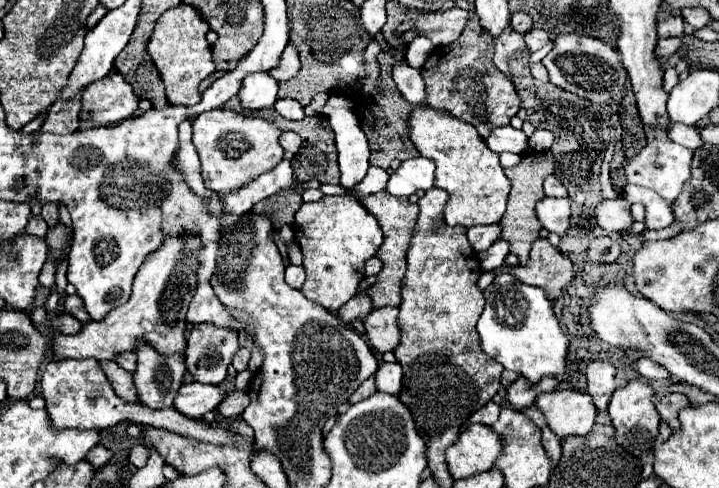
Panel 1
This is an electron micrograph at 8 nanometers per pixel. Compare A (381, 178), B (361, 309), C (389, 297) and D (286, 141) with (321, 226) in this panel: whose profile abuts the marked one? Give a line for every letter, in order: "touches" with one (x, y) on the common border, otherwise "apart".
A: touches (353, 196)
B: touches (347, 301)
C: touches (377, 222)
D: apart

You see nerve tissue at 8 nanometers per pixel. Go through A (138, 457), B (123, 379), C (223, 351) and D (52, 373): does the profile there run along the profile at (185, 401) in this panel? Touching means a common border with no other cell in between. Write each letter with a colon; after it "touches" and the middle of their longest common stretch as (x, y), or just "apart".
A: apart
B: apart
C: touches (206, 383)
D: touches (185, 414)

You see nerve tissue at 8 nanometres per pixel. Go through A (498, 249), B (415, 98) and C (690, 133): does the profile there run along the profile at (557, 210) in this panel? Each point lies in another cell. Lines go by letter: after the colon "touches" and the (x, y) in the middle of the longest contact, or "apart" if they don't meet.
A: apart
B: apart
C: apart

